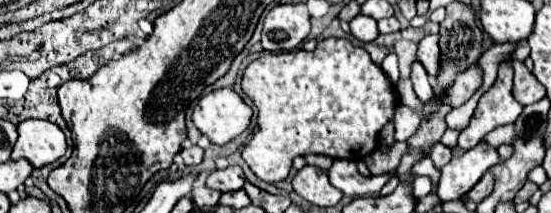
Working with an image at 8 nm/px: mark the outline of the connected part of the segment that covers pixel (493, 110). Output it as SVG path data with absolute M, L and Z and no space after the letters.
M504 61L498 67L496 83L480 97L478 107L470 119L470 125L460 133L458 147L464 151L476 147L492 129L500 125L514 123L520 113L522 105L512 97L512 63Z

